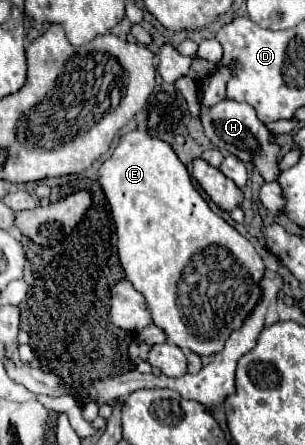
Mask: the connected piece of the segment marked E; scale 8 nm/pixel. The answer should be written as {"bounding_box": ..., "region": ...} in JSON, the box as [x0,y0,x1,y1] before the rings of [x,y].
{"bounding_box":[98,131,266,357],"region":[[[130,131],[120,139],[112,157],[100,167],[98,181],[106,193],[116,225],[120,265],[126,271],[126,279],[144,295],[154,325],[166,333],[172,345],[190,349],[200,357],[222,351],[230,333],[242,327],[262,299],[260,281],[264,279],[266,267],[254,245],[210,211],[170,145],[144,131]]]}

